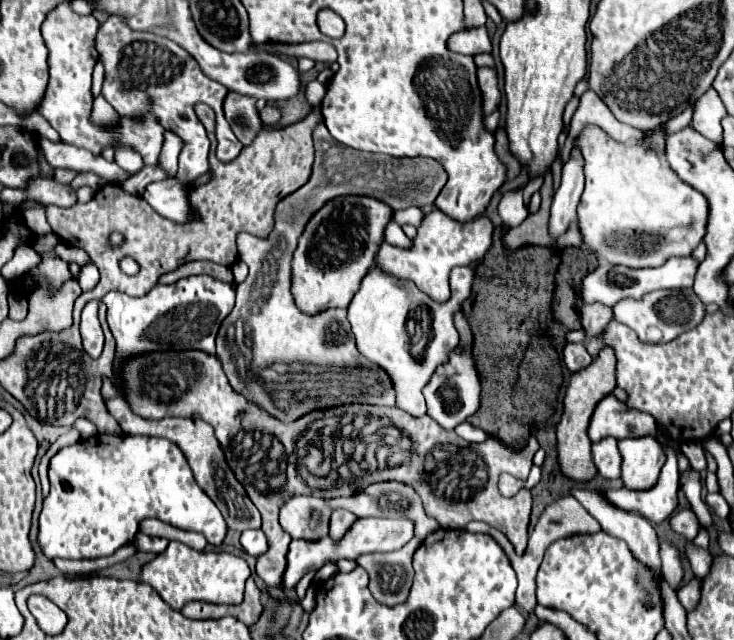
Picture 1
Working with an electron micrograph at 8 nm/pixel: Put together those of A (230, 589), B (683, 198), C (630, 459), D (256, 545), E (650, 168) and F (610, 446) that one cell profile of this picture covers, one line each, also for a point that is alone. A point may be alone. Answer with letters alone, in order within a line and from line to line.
A
B E
C
D
F

